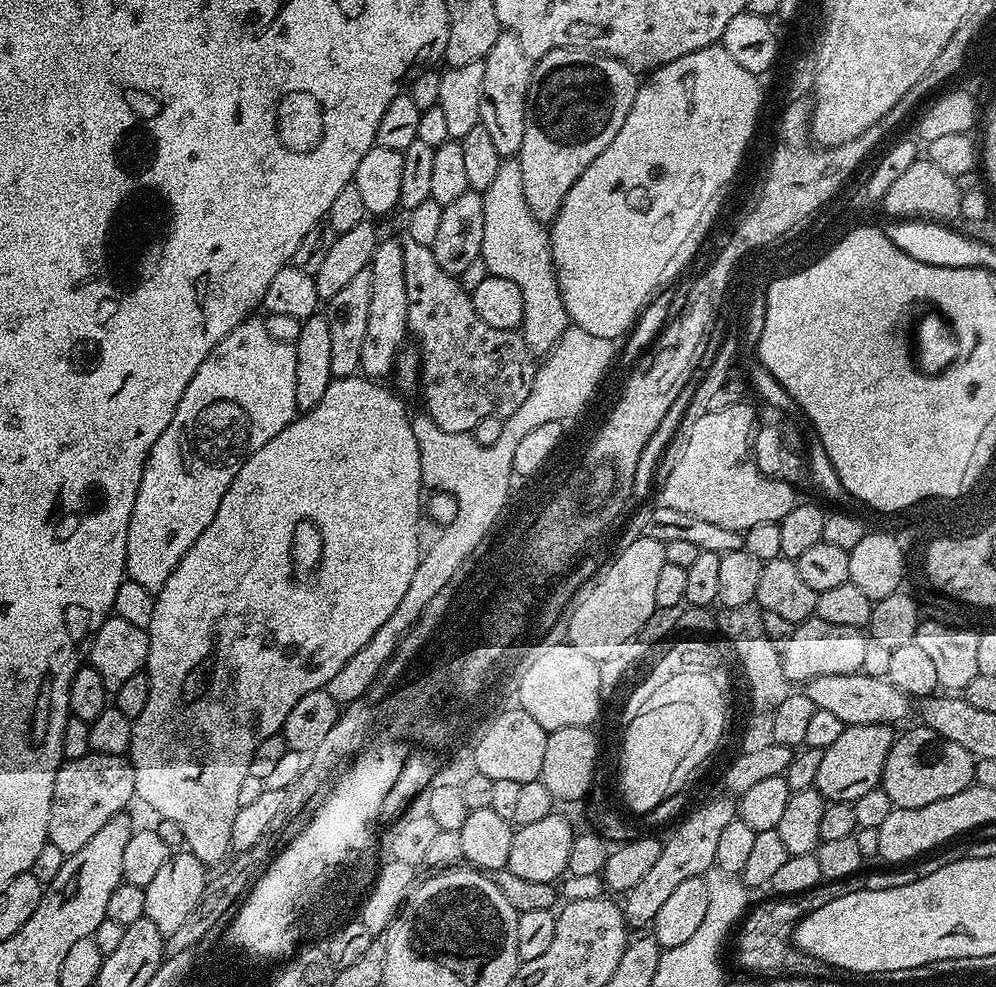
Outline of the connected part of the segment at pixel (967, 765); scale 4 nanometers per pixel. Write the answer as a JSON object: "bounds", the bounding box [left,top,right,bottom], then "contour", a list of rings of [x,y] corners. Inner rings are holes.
{"bounds":[882,726,974,808],"contour":[[[917,726],[904,732],[892,741],[892,749],[884,763],[882,786],[890,794],[890,802],[897,808],[930,806],[950,794],[958,794],[973,783],[974,757],[958,742],[942,738],[934,730]]]}

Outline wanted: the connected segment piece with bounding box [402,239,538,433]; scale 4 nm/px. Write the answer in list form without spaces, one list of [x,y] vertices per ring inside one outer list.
[[[405,239],[402,243],[402,275],[406,278],[406,314],[411,339],[416,339],[415,347],[420,358],[419,383],[424,384],[424,404],[427,415],[438,427],[447,432],[471,433],[482,422],[482,418],[514,414],[518,406],[525,402],[535,380],[537,361],[526,346],[519,331],[498,330],[478,318],[474,310],[469,289],[460,285],[457,277],[446,274],[434,258],[431,248],[422,242]]]

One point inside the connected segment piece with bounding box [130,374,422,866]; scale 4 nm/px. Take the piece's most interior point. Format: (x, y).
(315, 543)

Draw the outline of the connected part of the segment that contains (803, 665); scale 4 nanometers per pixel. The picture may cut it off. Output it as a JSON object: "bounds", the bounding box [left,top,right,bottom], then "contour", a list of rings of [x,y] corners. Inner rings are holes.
{"bounds":[780,618,869,682],"contour":[[[809,618],[797,625],[793,636],[785,640],[780,653],[785,678],[789,682],[807,682],[822,678],[822,674],[854,674],[860,671],[869,637],[861,629],[850,626],[834,626],[834,622],[822,622]]]}

